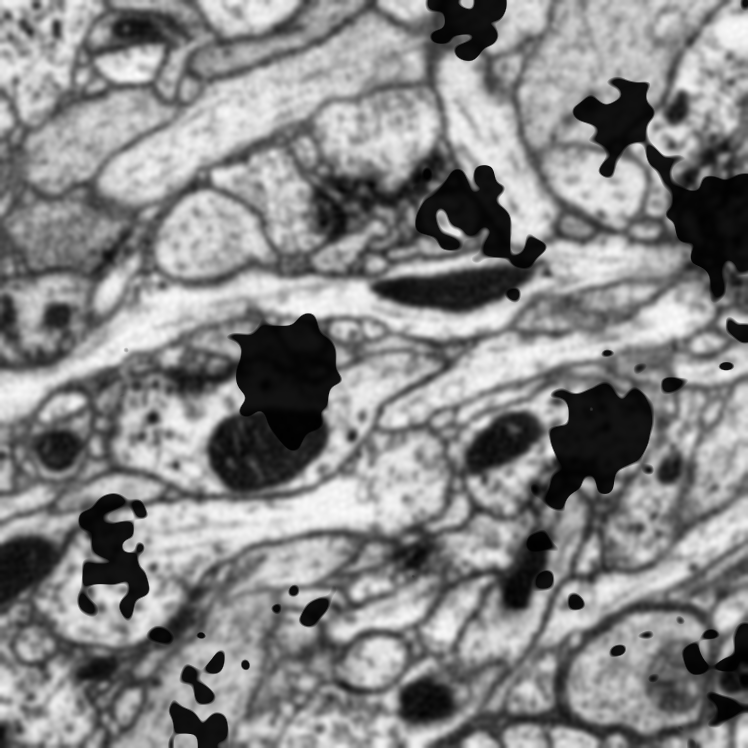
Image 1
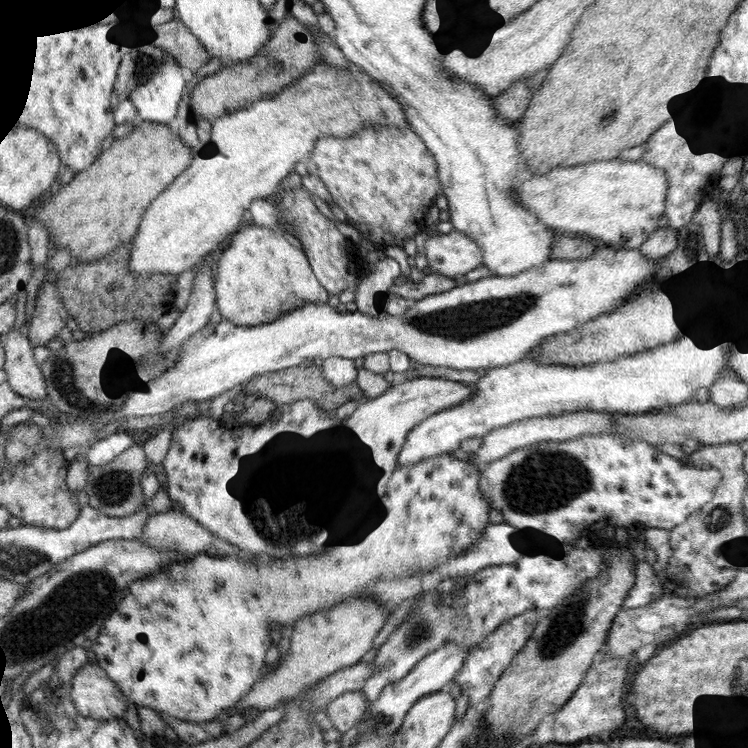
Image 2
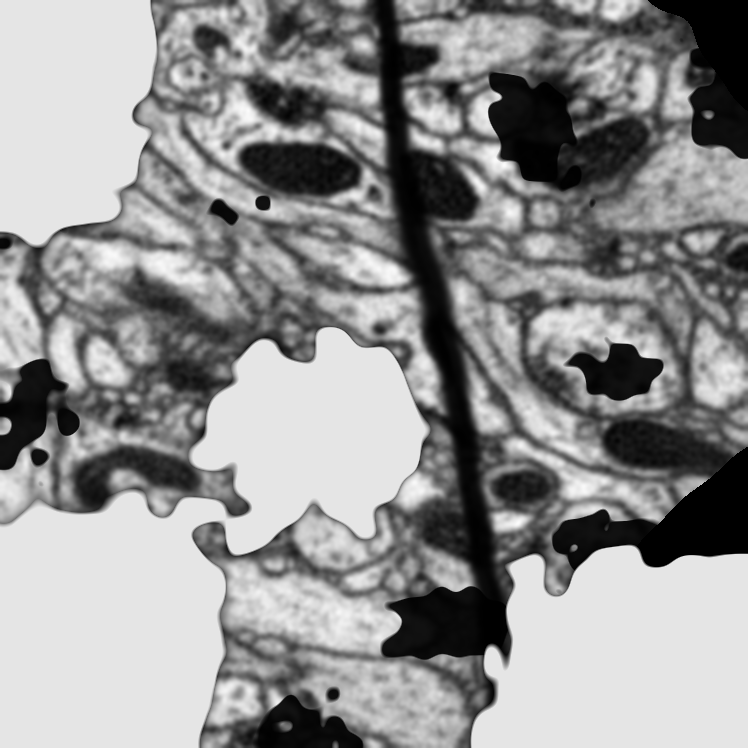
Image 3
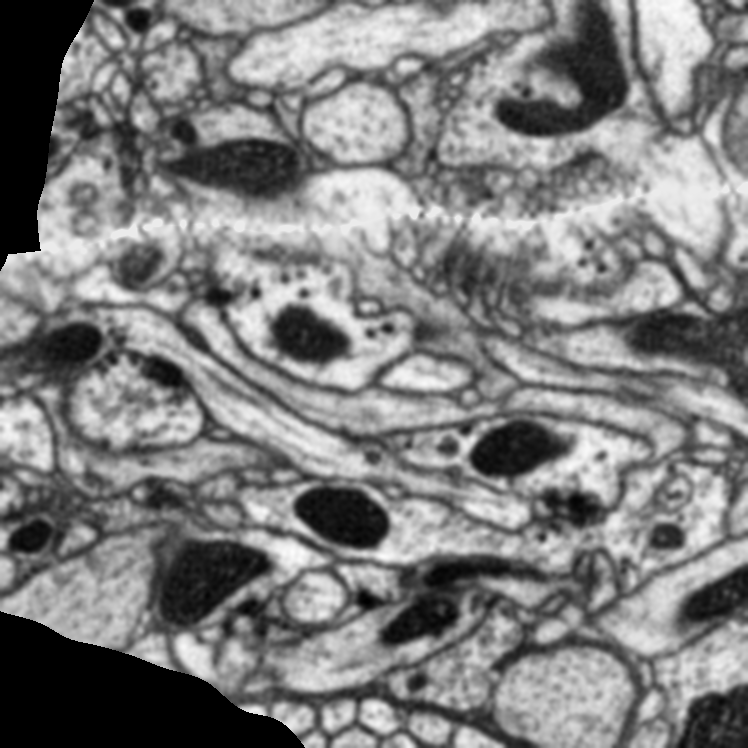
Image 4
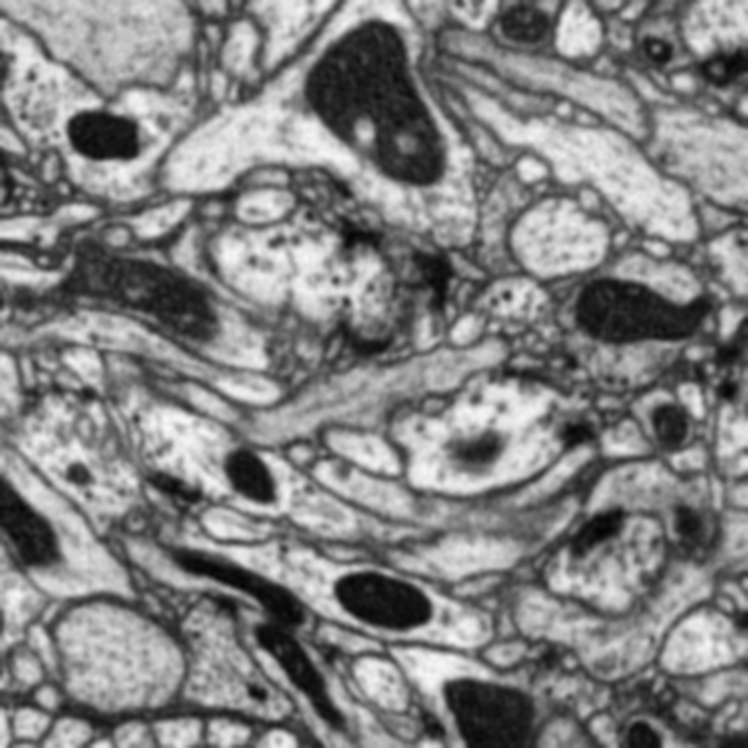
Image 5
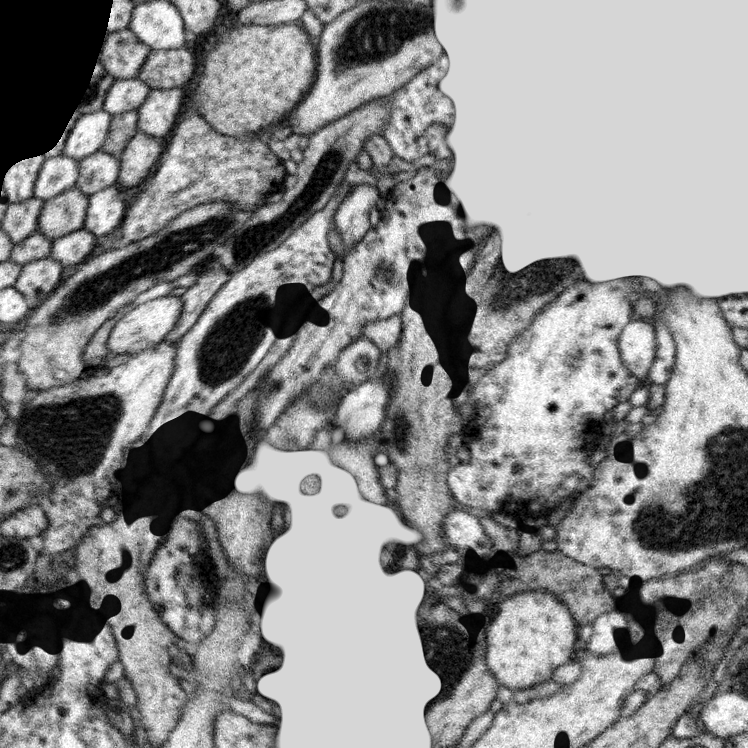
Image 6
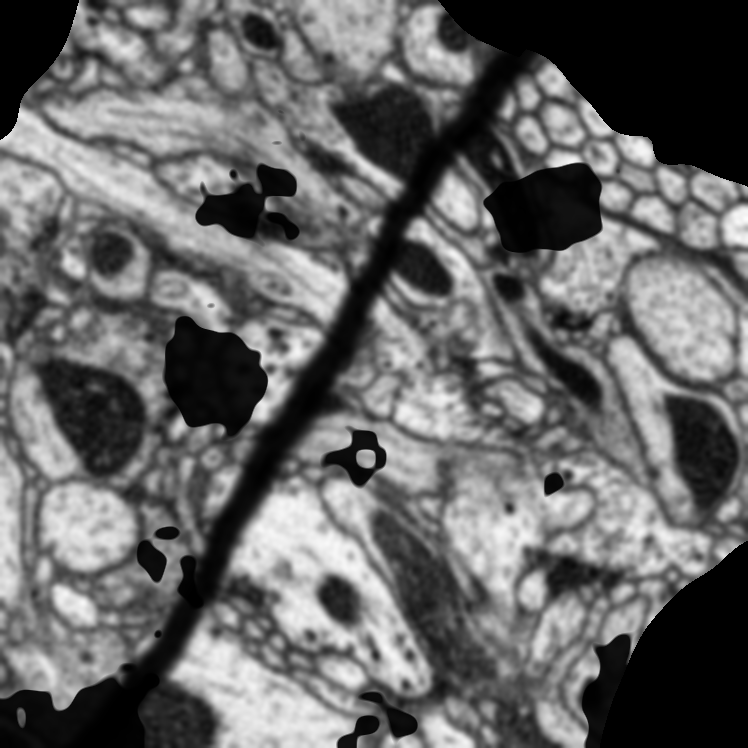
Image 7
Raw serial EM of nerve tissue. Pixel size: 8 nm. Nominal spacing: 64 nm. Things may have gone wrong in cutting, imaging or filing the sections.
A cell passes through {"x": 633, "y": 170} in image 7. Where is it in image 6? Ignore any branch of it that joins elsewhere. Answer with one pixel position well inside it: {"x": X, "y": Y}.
{"x": 122, "y": 130}

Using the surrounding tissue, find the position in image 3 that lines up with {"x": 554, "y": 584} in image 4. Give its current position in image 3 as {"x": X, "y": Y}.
{"x": 321, "y": 39}

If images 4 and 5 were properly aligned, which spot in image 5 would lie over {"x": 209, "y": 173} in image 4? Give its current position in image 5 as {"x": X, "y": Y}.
{"x": 668, "y": 327}

